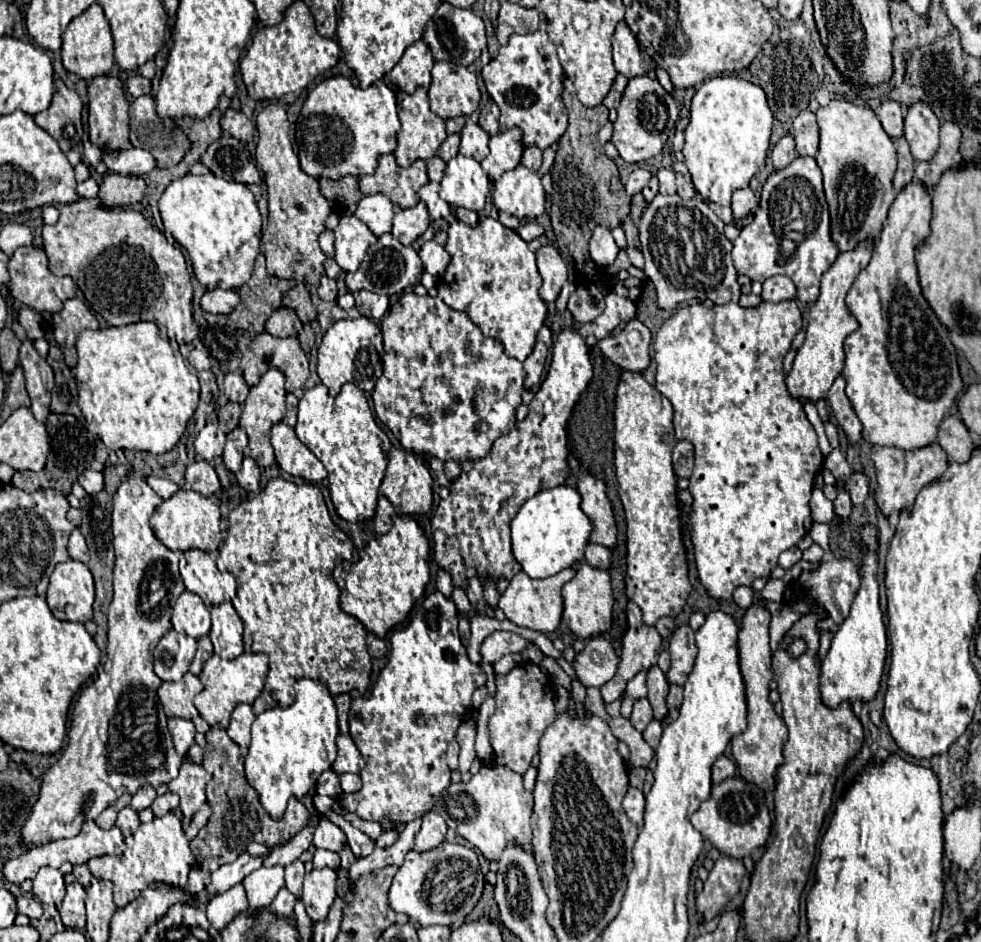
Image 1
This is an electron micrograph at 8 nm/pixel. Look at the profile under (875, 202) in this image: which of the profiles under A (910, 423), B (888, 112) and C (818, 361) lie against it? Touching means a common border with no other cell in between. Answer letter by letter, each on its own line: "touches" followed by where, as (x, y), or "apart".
A: touches (887, 216)
B: touches (882, 126)
C: touches (857, 242)

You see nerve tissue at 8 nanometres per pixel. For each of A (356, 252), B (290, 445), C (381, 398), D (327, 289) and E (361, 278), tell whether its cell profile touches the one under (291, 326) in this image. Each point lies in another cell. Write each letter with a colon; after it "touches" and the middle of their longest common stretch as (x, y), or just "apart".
A: apart
B: apart
C: apart
D: apart
E: apart

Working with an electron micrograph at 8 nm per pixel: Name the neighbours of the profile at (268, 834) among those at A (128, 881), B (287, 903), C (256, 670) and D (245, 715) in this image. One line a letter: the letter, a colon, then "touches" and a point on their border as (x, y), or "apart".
A: touches (192, 853)
B: apart
C: touches (218, 727)
D: touches (234, 740)

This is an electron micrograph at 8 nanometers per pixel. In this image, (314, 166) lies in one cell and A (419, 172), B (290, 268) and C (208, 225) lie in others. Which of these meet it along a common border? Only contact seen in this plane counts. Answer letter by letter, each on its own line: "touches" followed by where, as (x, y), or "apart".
A: touches (377, 165)
B: touches (304, 171)
C: apart

